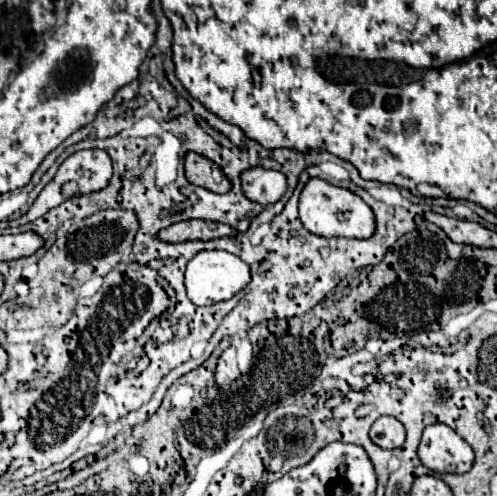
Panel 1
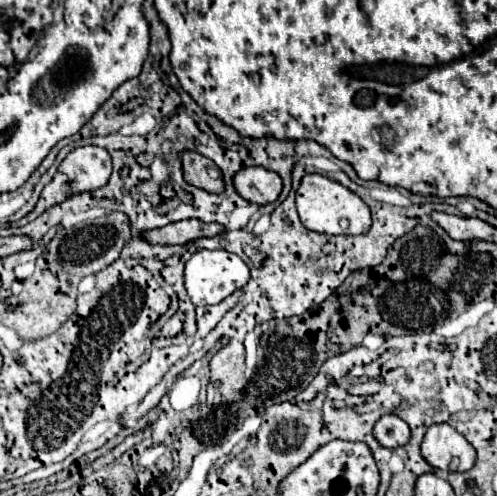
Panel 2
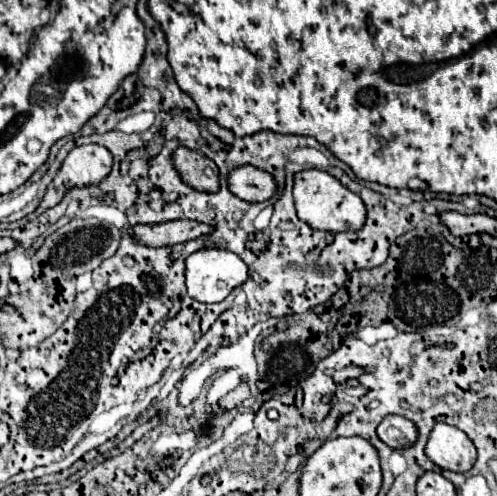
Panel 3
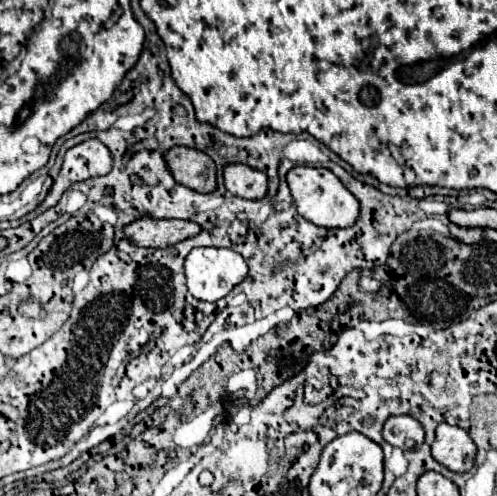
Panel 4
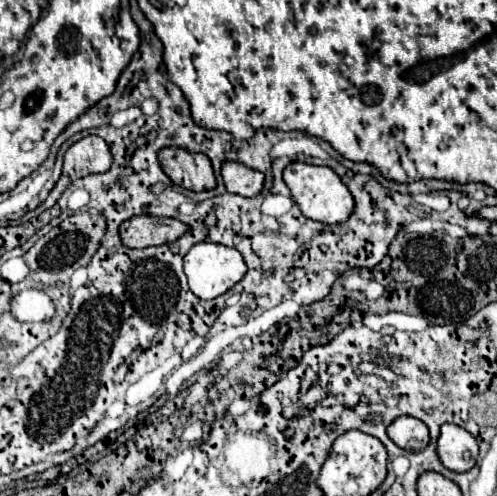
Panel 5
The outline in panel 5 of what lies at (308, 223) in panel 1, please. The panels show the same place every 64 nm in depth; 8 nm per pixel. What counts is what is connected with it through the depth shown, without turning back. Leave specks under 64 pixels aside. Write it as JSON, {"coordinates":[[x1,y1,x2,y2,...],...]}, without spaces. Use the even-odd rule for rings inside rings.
{"coordinates":[[292,162,284,170,284,182,292,192,292,200,298,204,300,212,306,218,312,218,324,224,340,224,340,222,346,222,354,210,354,198,350,190,342,184,338,174,328,166]]}

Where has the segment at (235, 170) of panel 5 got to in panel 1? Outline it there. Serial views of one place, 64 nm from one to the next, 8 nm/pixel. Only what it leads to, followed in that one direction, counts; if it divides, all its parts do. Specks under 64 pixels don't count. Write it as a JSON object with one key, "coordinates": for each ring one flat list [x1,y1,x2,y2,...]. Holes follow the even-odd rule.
{"coordinates":[[248,168,248,172,242,172,242,188,244,194,258,204,274,204,278,202,288,184,286,184,286,176,282,172,274,172,274,170,266,170,266,168]]}

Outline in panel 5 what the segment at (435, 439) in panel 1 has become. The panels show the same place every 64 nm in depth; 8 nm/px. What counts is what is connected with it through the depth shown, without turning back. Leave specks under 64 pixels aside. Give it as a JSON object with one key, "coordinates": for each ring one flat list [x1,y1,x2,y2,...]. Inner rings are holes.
{"coordinates":[[442,424,436,454,448,470,468,472,476,464,478,442,464,428,456,424]]}

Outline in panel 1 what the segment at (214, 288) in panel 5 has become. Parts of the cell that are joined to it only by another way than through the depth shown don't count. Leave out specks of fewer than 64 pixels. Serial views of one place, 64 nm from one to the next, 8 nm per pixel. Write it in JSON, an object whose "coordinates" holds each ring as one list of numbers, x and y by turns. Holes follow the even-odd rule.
{"coordinates":[[202,250,186,266,186,292,192,304,210,306,222,300,230,300,250,282,250,268,238,256,222,250]]}

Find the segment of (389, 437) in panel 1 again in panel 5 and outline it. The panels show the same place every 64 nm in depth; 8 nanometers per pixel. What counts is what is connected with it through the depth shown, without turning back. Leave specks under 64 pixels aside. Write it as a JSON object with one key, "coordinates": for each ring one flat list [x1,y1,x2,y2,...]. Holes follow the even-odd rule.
{"coordinates":[[412,416,396,418,386,428,386,434,402,450,422,450,428,446,428,440,430,440,426,424,418,418,412,418]]}

